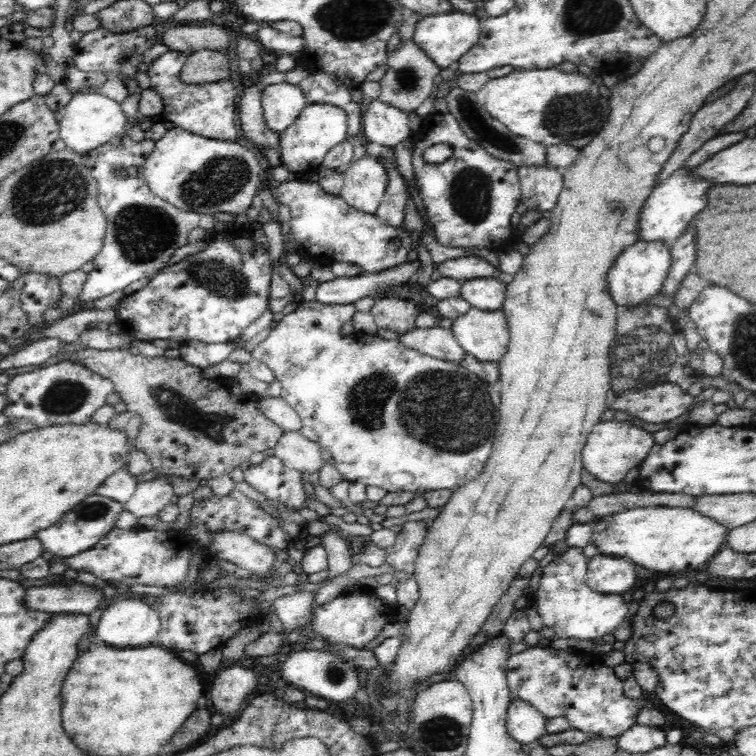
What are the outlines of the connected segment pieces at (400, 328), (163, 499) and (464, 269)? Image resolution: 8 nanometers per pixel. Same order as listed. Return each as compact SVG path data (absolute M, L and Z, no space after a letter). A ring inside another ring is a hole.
M391 295L375 299L370 313L378 329L392 330L400 335L416 328L414 321L419 314L416 304L409 299L399 299Z
M163 478L148 480L139 484L130 501L123 505L123 510L130 512L136 519L145 516L159 517L159 512L171 504L174 496L174 489L167 480Z
M462 256L454 260L446 260L443 264L435 265L434 270L440 271L444 277L464 282L474 278L496 277L502 271L498 264L492 265L481 257Z

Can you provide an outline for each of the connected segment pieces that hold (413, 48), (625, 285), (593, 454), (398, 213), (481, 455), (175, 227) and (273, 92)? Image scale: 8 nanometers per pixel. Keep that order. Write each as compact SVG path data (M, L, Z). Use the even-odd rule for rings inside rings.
M413 38L403 41L394 52L390 52L385 63L387 69L383 78L379 80L381 90L380 96L376 98L379 101L385 101L386 104L410 113L416 111L426 98L435 94L434 77L441 71L440 67L426 55L422 48L418 47Z
M645 241L638 242L626 248L621 256L614 262L609 270L609 289L614 300L617 301L618 314L627 305L637 305L648 300L658 293L666 276L669 275L671 261L671 245L666 241Z
M600 421L588 435L582 450L583 469L596 476L602 482L610 482L618 487L624 482L627 473L649 456L652 447L656 444L652 432L646 431L632 421Z
M376 158L386 167L389 173L389 186L386 188L385 195L382 196L379 207L375 210L375 215L387 222L390 226L402 230L404 226L404 214L406 214L406 196L405 179L389 160Z
M317 300L300 301L295 312L284 315L265 333L265 338L251 352L252 358L264 362L271 368L276 380L282 384L281 397L300 415L303 426L310 426L318 435L319 444L325 448L336 463L335 467L350 483L361 483L366 487L378 486L388 492L416 492L424 495L428 491L448 489L451 491L462 488L468 481L474 480L486 468L487 457L491 454L491 445L498 424L498 408L500 406L499 382L490 384L476 374L460 366L456 362L440 360L408 348L400 340L383 339L377 334L358 333L342 336L340 328L352 321L352 315L357 310L354 303L322 304Z
M125 135L102 145L96 158L81 155L82 162L97 180L98 204L107 218L103 245L94 258L94 269L87 273L82 292L75 297L77 309L91 306L94 300L114 294L140 278L158 273L170 261L178 248L188 244L188 234L198 228L201 215L186 210L154 196L143 177L146 158L153 151L155 142L144 139L134 142ZM121 166L125 175L114 175L113 169Z
M286 81L262 88L261 99L266 125L278 134L294 124L308 105L305 92L298 85Z

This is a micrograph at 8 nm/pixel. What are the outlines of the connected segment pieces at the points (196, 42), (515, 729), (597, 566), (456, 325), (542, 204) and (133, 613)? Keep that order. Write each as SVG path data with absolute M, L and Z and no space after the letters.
M214 23L166 28L160 40L164 46L168 46L169 51L185 53L187 56L192 52L198 52L199 49L213 49L218 52L222 50L224 53L231 44L230 34Z
M511 699L505 725L510 737L520 745L529 745L545 736L546 722L547 718L531 704L520 699Z
M594 555L587 564L587 585L603 595L622 594L636 586L636 568L627 558Z
M474 307L453 320L451 331L464 352L480 362L498 362L506 354L509 345L509 326L503 307L497 311L483 311Z
M519 165L522 202L528 209L552 210L563 187L563 171L554 165Z
M118 600L107 606L94 630L98 642L111 647L154 644L159 631L159 614L151 601Z

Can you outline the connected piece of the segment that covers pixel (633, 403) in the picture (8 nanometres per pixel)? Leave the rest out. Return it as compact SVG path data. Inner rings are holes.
M661 382L652 387L616 395L611 408L659 425L688 412L693 402L694 397L678 384Z

